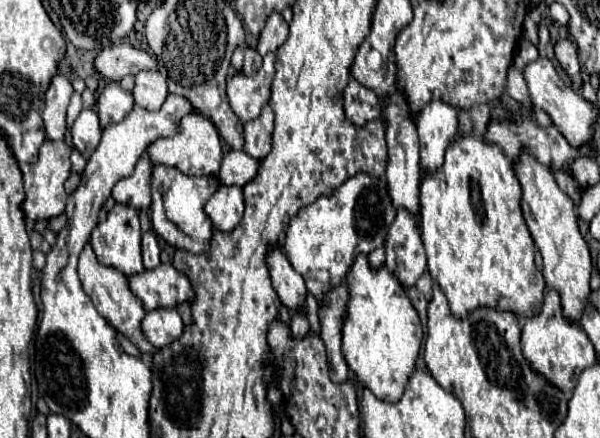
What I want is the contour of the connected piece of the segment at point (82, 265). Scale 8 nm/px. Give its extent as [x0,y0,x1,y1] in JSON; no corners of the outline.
[79,245,155,355]

